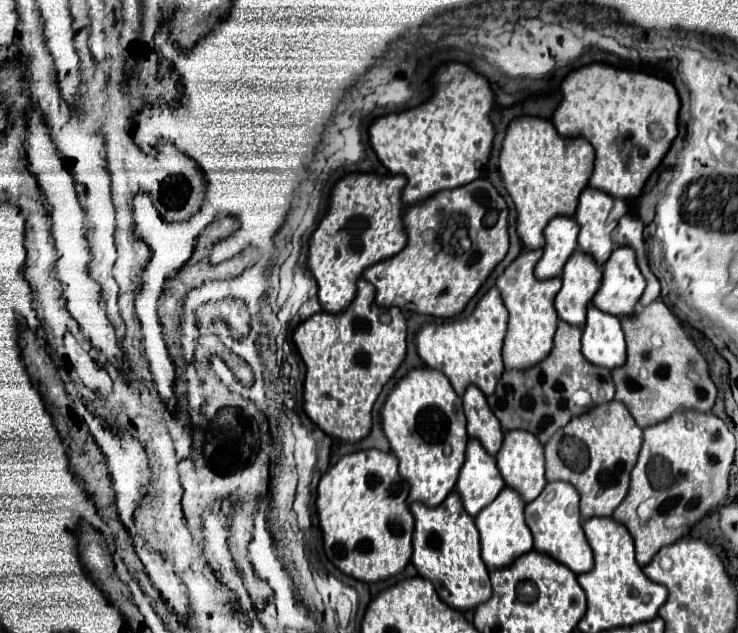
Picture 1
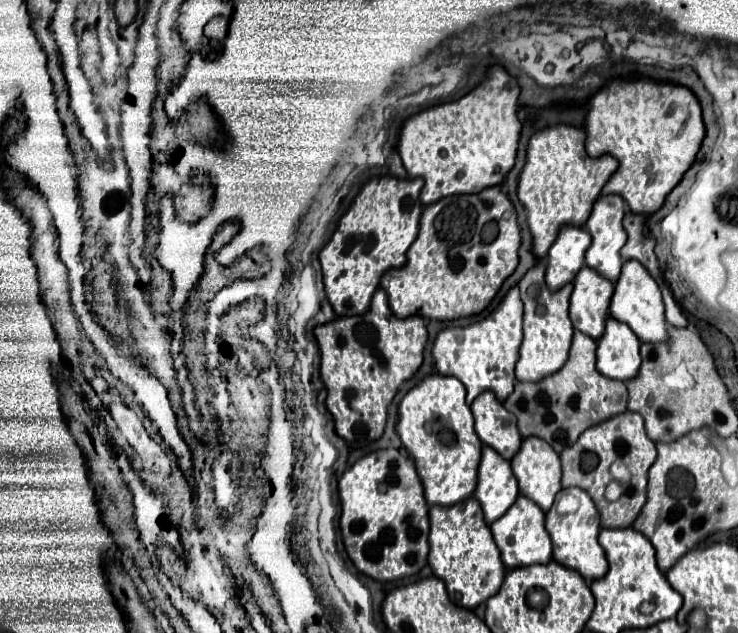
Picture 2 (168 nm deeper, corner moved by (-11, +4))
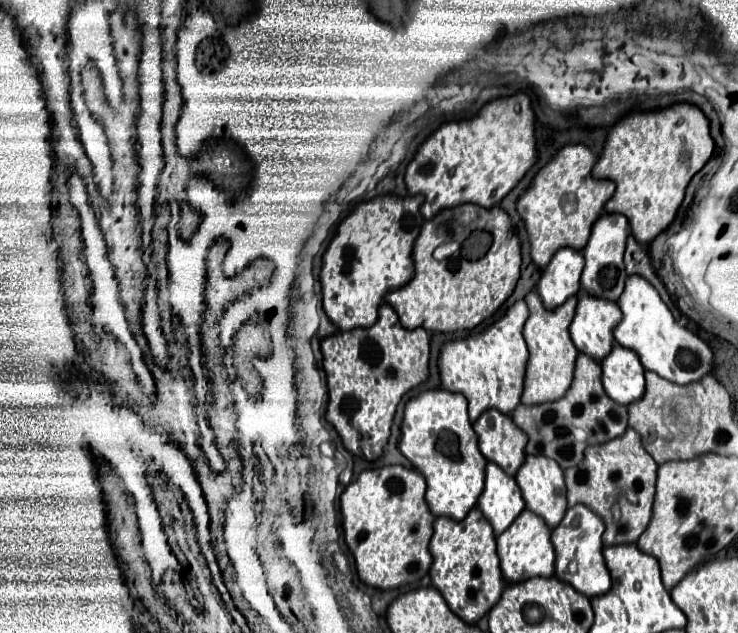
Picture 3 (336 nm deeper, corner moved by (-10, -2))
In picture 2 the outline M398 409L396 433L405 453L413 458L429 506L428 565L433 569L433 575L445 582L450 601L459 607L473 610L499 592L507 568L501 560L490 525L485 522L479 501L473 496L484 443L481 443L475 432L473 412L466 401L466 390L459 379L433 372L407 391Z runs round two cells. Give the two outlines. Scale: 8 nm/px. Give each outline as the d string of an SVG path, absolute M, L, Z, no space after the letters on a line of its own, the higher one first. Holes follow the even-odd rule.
M433 372L407 391L398 409L396 433L405 453L413 458L428 506L449 507L473 496L484 443L475 432L463 383L453 376Z
M471 496L449 507L431 505L428 517L428 565L433 569L433 575L445 582L450 601L470 610L482 603L485 604L490 597L499 592L507 568L501 560L490 525L485 522L479 501Z

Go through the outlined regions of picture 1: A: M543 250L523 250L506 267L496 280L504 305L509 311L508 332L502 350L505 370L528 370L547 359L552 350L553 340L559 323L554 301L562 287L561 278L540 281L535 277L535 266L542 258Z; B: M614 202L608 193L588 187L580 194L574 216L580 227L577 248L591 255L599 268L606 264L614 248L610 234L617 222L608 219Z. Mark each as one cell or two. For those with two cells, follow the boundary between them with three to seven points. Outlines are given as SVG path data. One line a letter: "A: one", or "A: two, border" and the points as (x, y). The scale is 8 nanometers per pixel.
A: one
B: one

